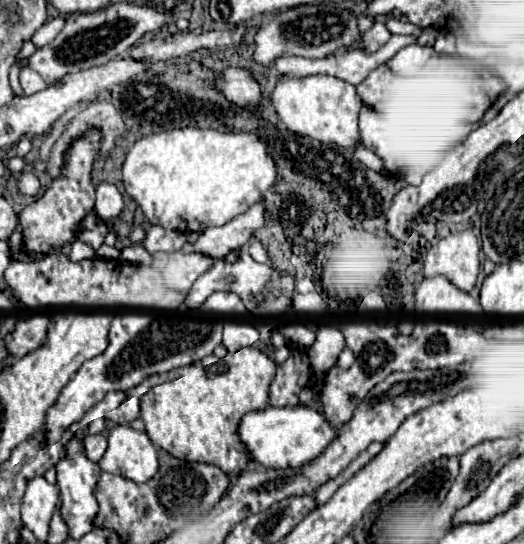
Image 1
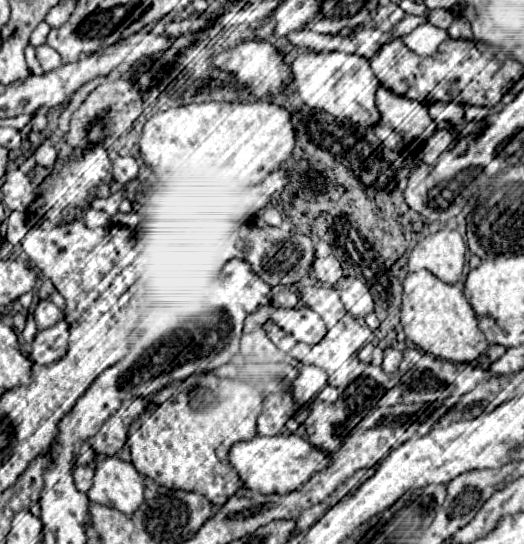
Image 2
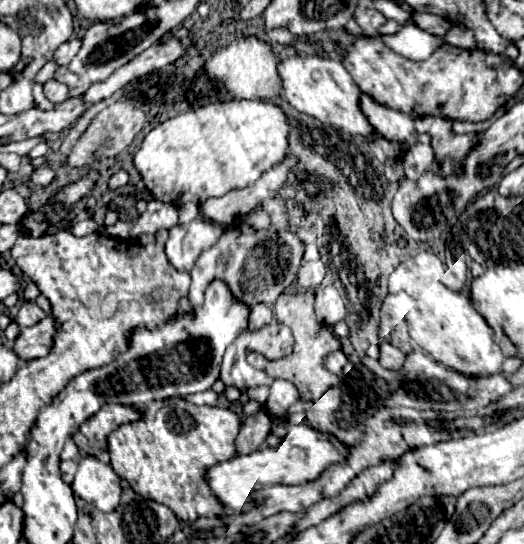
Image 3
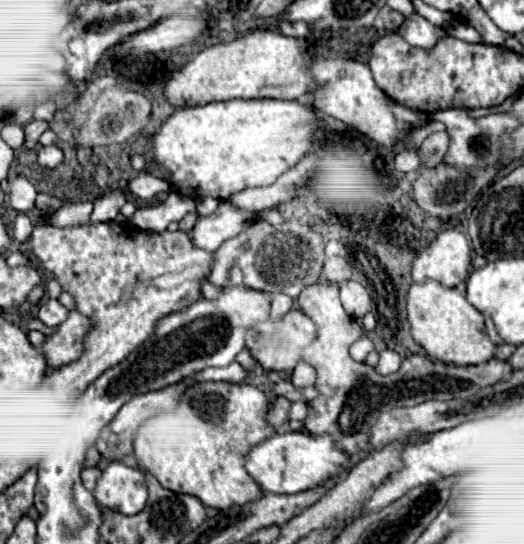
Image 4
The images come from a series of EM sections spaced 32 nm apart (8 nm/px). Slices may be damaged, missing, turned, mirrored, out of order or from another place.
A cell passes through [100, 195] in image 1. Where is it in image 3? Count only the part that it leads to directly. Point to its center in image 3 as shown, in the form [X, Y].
[120, 179]

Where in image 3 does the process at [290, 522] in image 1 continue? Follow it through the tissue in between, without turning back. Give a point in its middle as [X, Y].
[253, 543]

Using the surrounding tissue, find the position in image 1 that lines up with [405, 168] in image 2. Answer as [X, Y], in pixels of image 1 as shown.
[390, 192]

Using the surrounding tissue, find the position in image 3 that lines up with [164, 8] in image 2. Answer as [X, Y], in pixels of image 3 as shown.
[172, 20]

